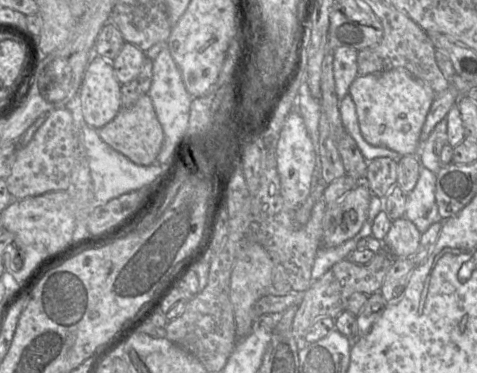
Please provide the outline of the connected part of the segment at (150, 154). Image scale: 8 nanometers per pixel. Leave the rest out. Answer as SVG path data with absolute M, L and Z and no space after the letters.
M148 94L142 95L132 107L122 108L112 121L96 130L105 143L141 166L155 163L164 140L162 126Z

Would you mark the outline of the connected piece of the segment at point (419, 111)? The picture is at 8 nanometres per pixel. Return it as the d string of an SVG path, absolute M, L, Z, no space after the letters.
M404 68L358 75L349 88L364 139L376 147L385 147L401 156L418 155L420 134L436 97L433 90Z

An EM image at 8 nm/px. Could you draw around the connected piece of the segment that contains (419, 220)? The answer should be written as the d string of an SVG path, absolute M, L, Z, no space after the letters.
M420 167L420 175L414 189L408 194L405 217L424 233L433 223L441 220L436 202L436 174Z

